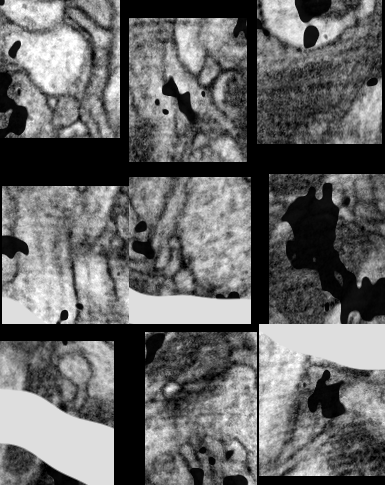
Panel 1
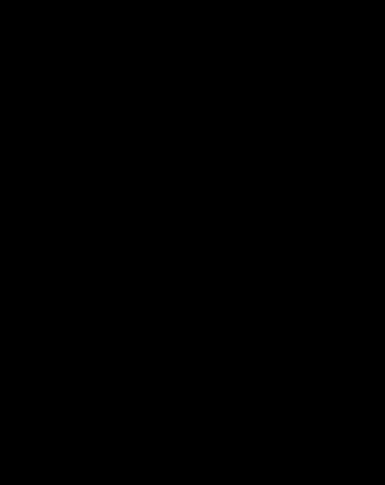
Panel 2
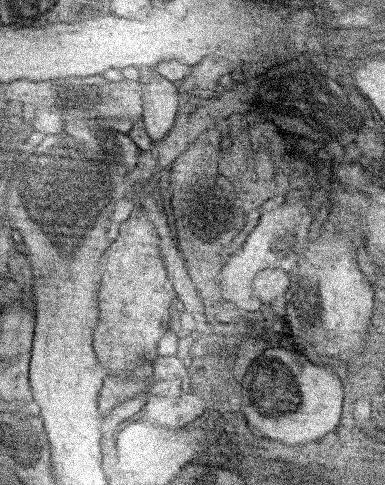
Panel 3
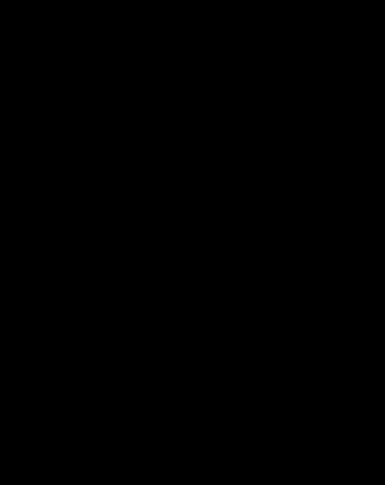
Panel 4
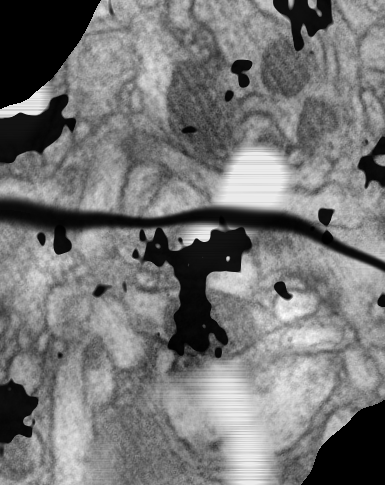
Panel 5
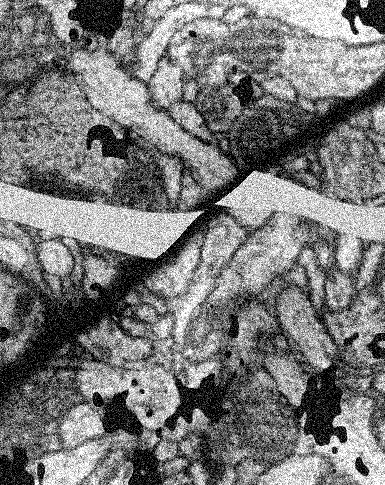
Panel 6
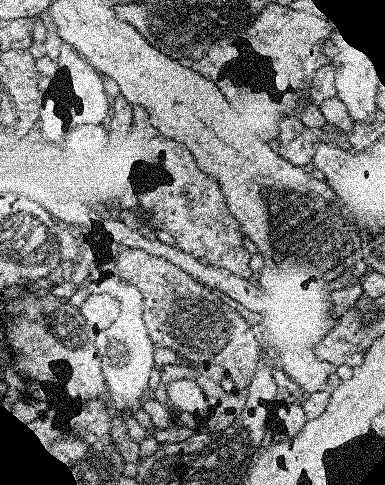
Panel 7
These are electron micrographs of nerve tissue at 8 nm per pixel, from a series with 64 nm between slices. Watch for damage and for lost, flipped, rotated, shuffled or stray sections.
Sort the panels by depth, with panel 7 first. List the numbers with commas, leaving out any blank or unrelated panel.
7, 3, 1, 6, 5

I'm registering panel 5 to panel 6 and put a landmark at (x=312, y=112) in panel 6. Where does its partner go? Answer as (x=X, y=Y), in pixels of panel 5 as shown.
(x=214, y=61)

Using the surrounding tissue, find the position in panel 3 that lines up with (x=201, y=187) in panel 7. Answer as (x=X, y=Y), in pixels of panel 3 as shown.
(x=109, y=306)

